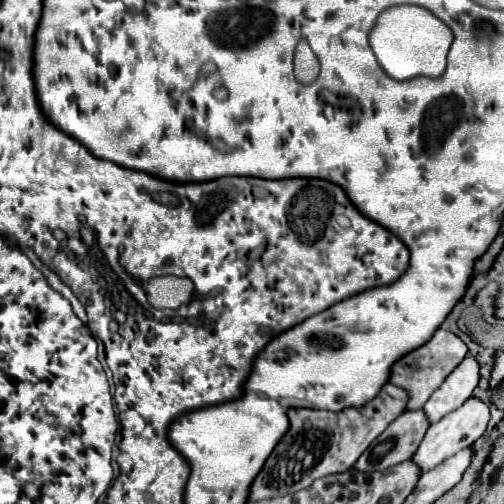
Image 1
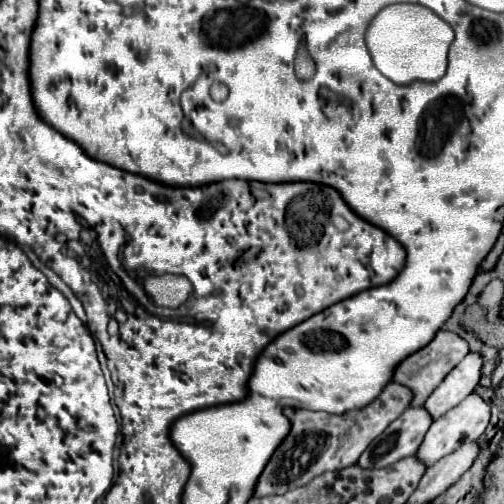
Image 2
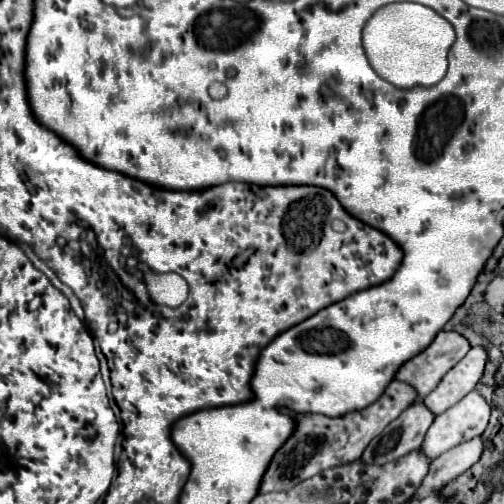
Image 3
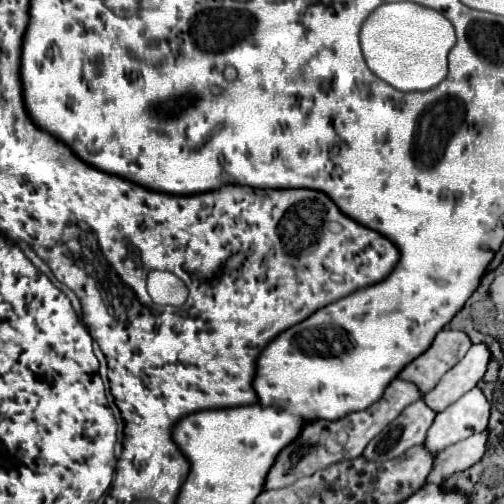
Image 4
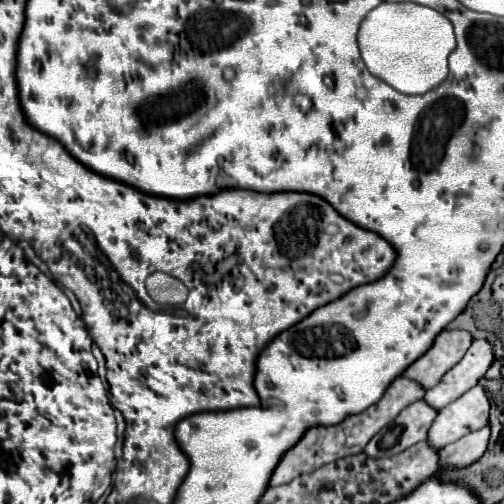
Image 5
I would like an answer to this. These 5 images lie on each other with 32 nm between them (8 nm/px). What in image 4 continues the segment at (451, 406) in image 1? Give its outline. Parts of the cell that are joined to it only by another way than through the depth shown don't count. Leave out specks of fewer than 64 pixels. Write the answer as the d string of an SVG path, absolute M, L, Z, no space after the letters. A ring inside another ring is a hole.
M484 342L472 344L466 356L454 368L450 368L450 372L440 380L440 384L436 384L436 388L432 388L432 392L424 396L424 402L434 412L442 412L482 380L490 358L492 354Z

